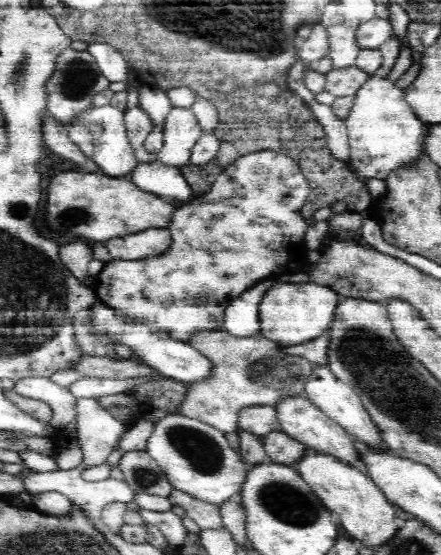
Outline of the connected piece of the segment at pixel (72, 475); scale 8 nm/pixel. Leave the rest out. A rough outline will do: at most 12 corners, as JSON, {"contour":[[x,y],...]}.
{"contour":[[74,469],[28,473],[24,491],[57,491],[98,520],[134,499],[124,480],[86,481]]}

